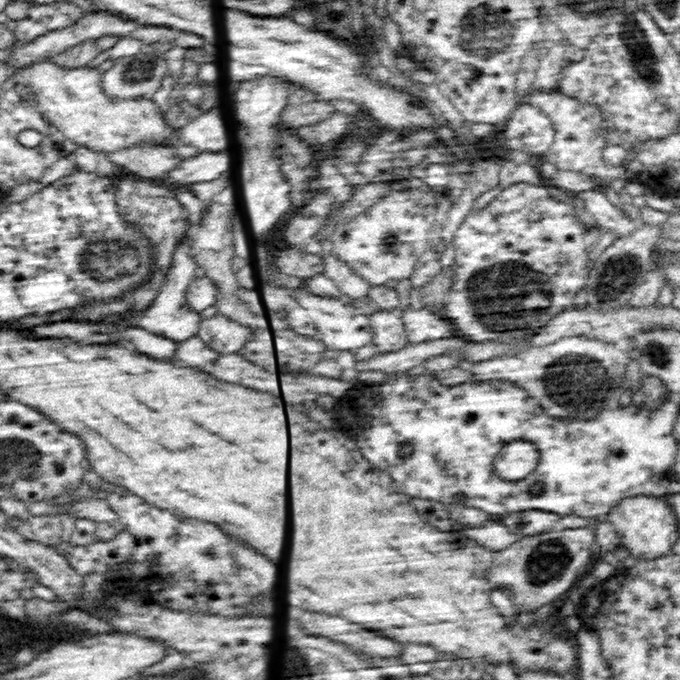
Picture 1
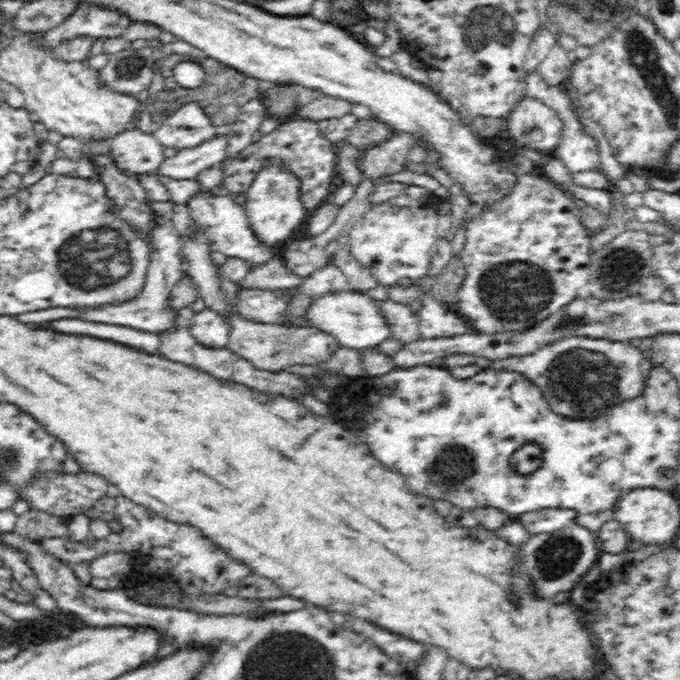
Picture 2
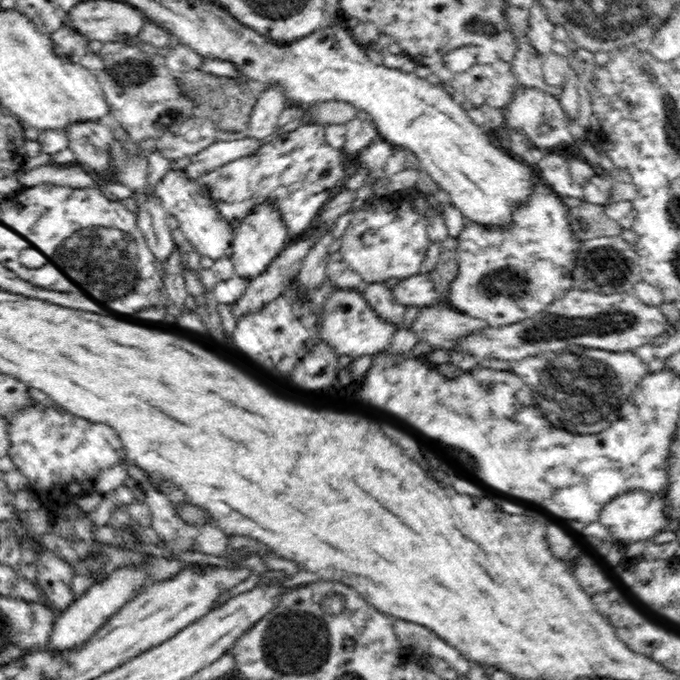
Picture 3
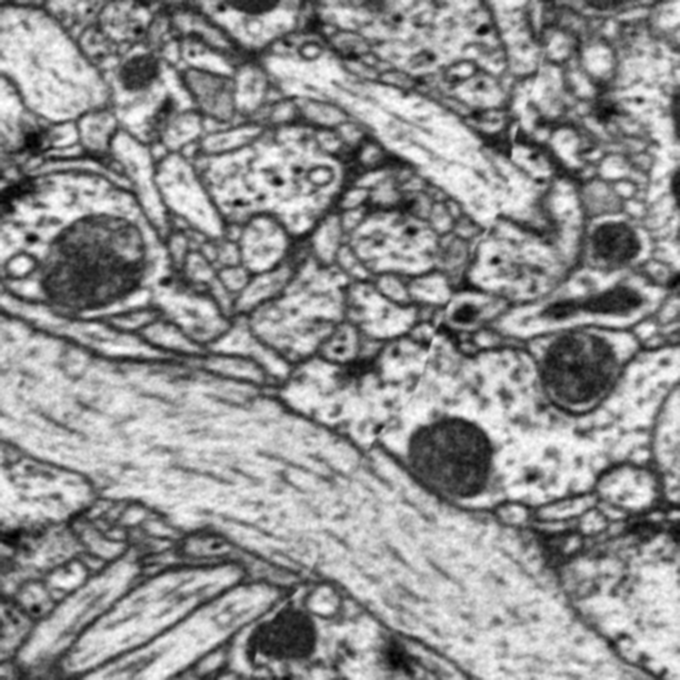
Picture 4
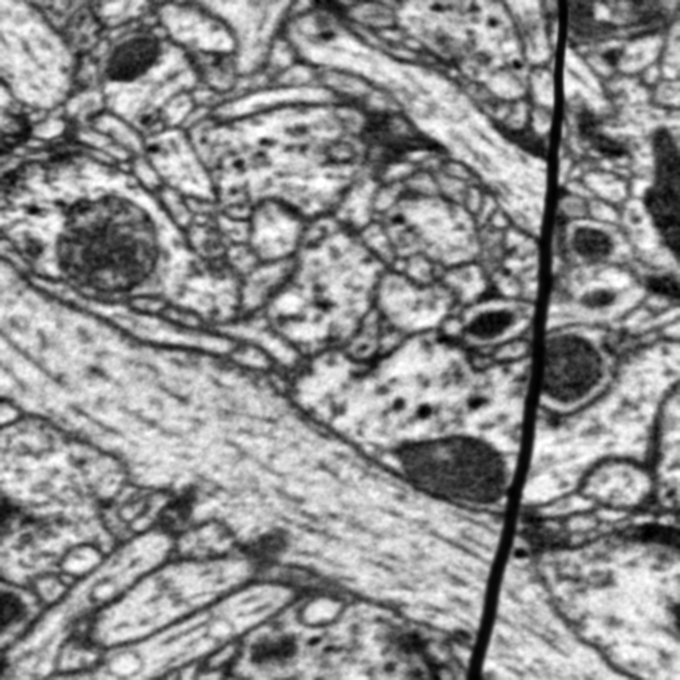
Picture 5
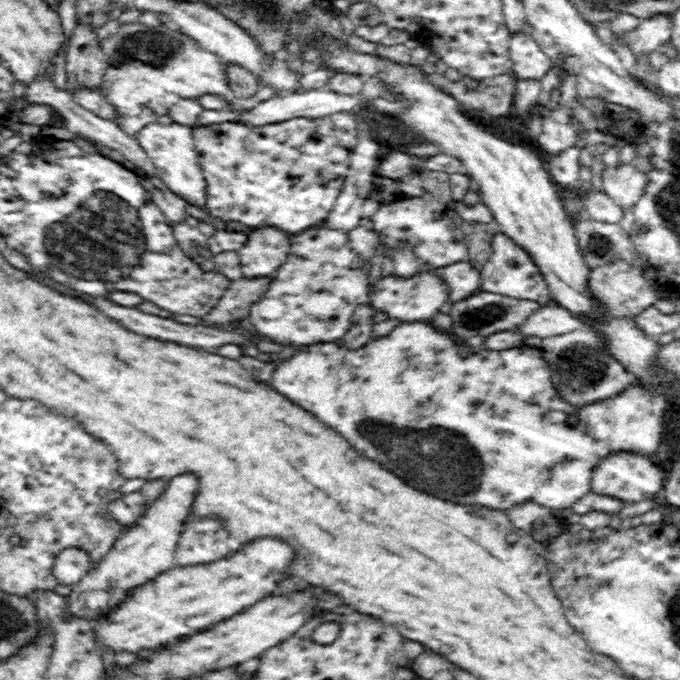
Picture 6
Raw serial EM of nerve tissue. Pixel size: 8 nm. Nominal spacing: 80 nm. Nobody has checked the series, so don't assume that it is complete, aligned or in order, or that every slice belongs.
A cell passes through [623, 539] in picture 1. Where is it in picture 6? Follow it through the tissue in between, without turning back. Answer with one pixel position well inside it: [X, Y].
[626, 476]

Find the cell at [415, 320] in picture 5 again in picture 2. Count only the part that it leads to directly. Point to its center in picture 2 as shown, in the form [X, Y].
[356, 322]

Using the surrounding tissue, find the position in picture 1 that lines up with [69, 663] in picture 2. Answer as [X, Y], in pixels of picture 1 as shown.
[79, 662]

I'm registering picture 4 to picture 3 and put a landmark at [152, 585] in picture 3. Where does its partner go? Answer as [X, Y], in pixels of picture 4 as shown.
[127, 597]

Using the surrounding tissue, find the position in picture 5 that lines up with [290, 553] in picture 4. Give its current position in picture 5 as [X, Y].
[292, 557]

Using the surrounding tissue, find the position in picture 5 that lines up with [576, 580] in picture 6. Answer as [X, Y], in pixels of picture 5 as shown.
[562, 569]

